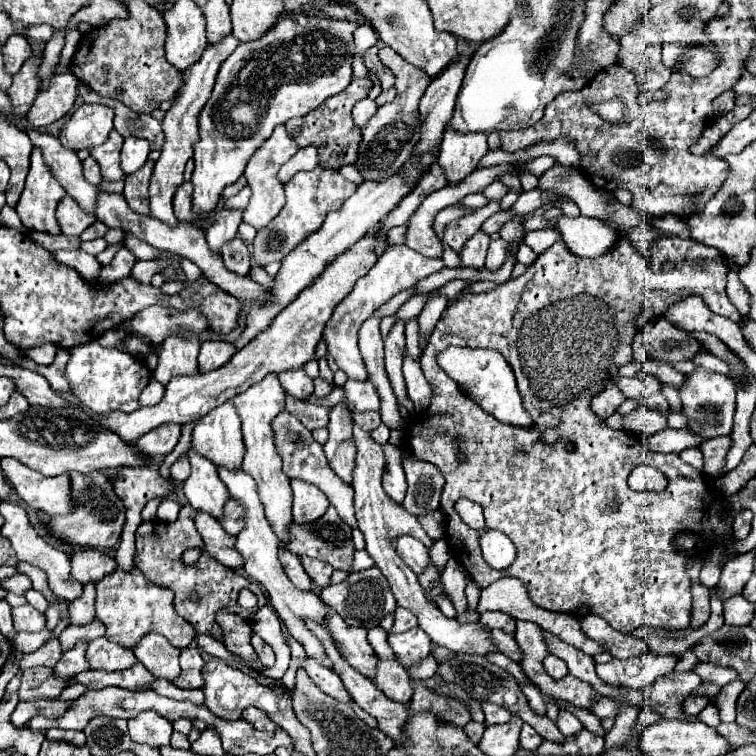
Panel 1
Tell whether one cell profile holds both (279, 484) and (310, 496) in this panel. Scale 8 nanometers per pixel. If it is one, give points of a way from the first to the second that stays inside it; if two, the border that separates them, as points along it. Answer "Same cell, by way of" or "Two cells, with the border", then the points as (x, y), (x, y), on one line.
Two cells, with the border (291, 480), (291, 488), (293, 493), (293, 521)

